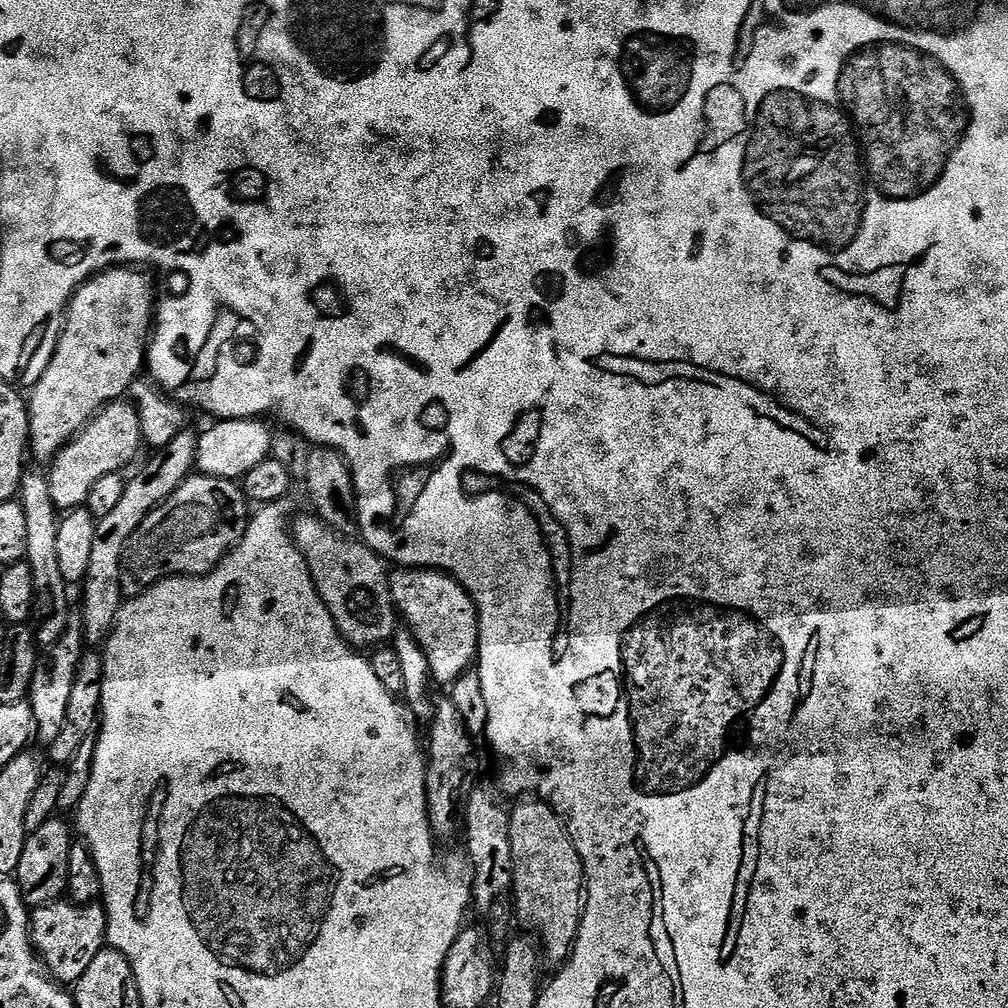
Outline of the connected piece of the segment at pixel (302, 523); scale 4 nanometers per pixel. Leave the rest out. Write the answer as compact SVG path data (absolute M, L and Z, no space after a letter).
M315 514L307 515L297 515L291 521L290 531L304 555L326 610L330 610L330 618L334 618L336 628L353 649L375 650L387 645L396 634L398 613L390 594L390 572L385 561L359 539L334 531Z

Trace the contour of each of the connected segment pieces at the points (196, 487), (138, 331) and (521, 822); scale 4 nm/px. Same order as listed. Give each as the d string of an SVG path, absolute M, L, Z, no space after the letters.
M193 474L166 498L150 515L124 545L122 562L122 590L125 597L140 596L146 589L158 582L169 580L172 576L204 576L220 564L220 560L242 539L248 529L250 501L239 483Z
M121 266L97 272L92 279L81 284L68 301L62 327L59 329L60 340L42 378L38 378L26 400L31 455L45 462L55 460L56 455L100 413L105 404L127 397L132 384L145 371L158 295L152 289L151 278L144 272L147 271L136 266Z
M524 798L517 808L511 809L510 818L510 850L512 851L512 887L514 897L514 912L521 916L533 933L538 935L542 945L542 956L555 966L563 965L572 955L572 945L576 942L576 935L580 929L580 919L584 917L584 897L586 895L586 881L584 879L584 863L580 861L578 850L574 846L572 836L568 833L568 826L561 820L560 815L549 806L547 800L541 798Z

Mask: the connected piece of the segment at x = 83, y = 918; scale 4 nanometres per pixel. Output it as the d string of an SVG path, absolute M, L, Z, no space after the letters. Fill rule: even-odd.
M61 898L54 904L43 904L30 912L32 946L45 969L61 985L72 986L86 974L90 962L106 946L108 938L108 914L103 903L78 904Z

